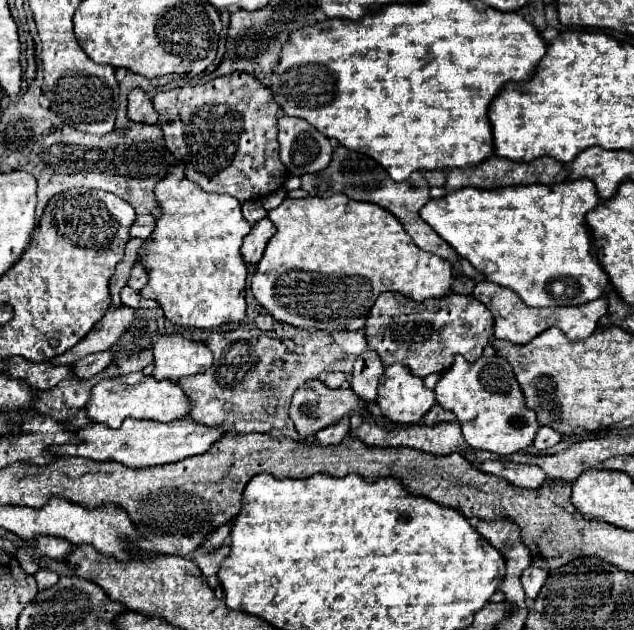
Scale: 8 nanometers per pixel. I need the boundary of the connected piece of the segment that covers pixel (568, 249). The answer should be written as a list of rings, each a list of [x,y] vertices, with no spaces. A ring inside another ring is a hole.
[[[587,178],[495,190],[461,188],[421,208],[421,218],[489,282],[517,292],[535,308],[577,306],[601,298],[609,278],[591,250],[585,216],[599,204]]]

